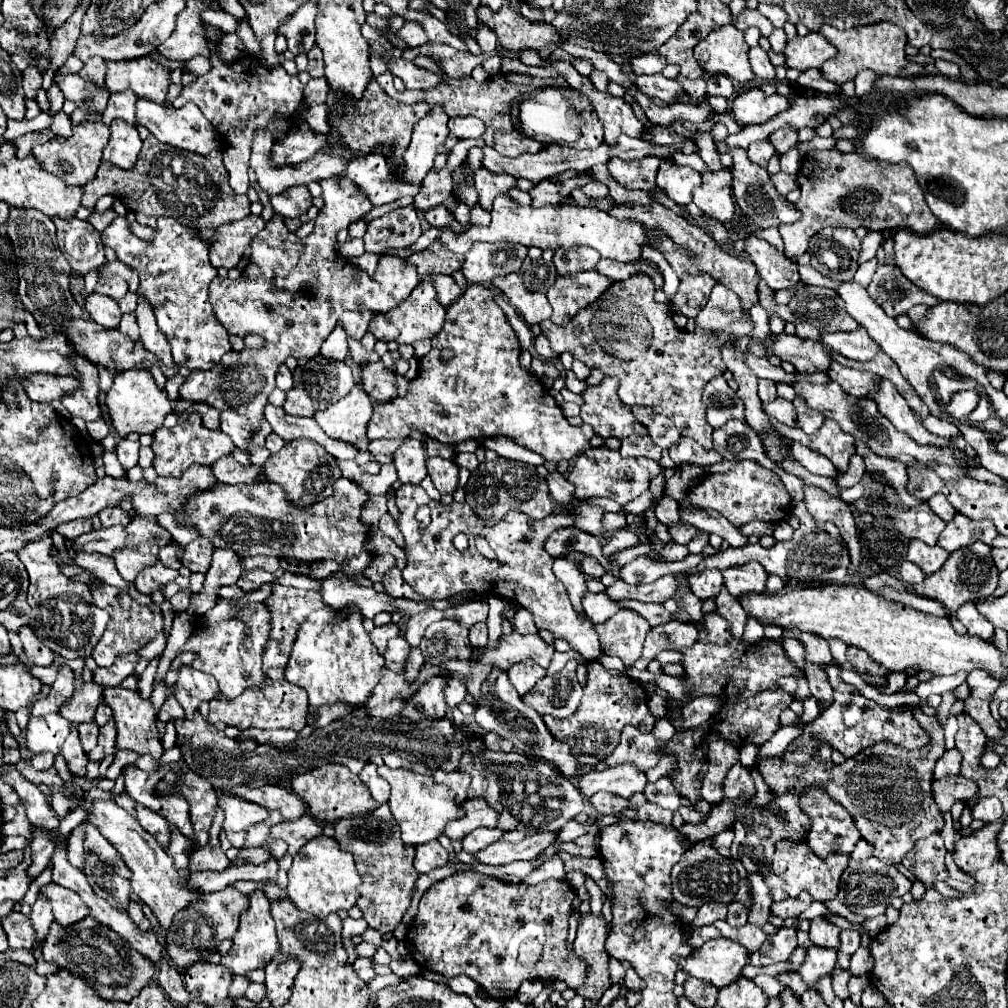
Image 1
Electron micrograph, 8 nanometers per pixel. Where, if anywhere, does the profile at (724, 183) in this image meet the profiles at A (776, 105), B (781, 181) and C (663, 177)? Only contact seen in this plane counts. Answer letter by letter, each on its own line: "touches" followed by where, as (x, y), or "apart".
A: apart
B: apart
C: touches (696, 187)

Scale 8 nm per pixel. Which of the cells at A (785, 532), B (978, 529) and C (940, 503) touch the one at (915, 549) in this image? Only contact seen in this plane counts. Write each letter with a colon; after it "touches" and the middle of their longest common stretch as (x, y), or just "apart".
A: apart
B: touches (943, 548)
C: apart

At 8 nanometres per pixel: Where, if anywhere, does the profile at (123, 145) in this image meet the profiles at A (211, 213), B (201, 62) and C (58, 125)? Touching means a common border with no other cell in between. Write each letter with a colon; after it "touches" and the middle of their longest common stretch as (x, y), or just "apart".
A: touches (128, 167)
B: apart
C: apart

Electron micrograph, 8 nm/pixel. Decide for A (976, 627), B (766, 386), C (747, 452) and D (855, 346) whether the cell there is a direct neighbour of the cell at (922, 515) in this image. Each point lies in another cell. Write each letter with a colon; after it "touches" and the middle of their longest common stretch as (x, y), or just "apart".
A: apart
B: apart
C: apart
D: apart

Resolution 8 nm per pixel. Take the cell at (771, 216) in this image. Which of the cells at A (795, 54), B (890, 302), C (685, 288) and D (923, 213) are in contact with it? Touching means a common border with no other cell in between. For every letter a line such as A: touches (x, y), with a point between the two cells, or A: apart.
A: apart
B: apart
C: apart
D: touches (794, 221)

